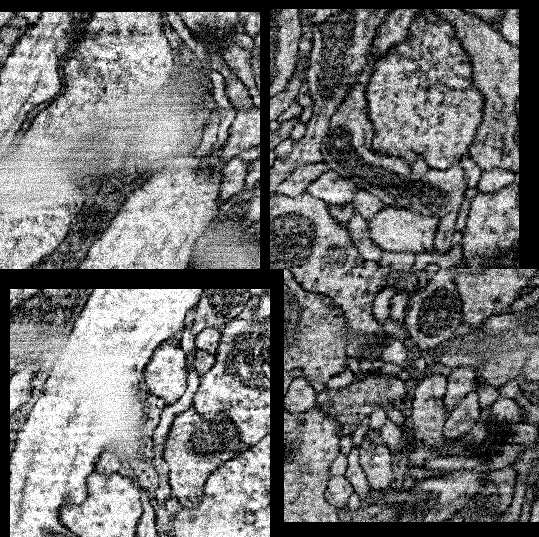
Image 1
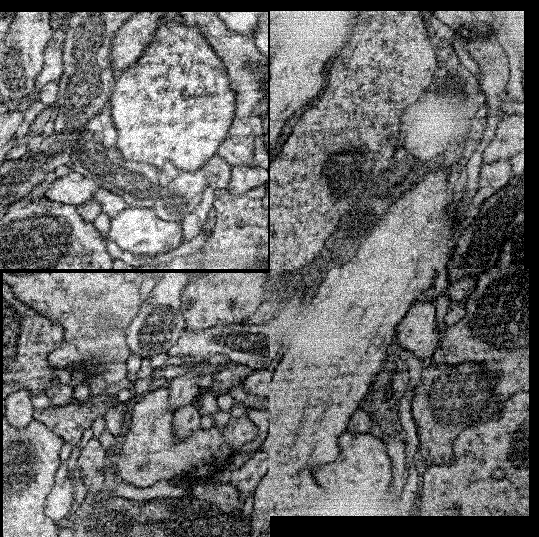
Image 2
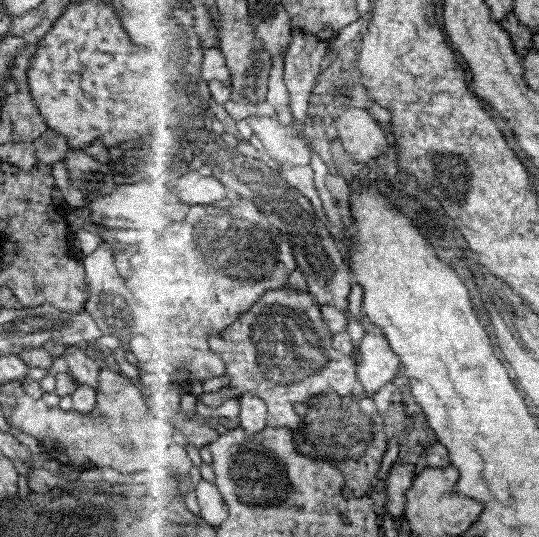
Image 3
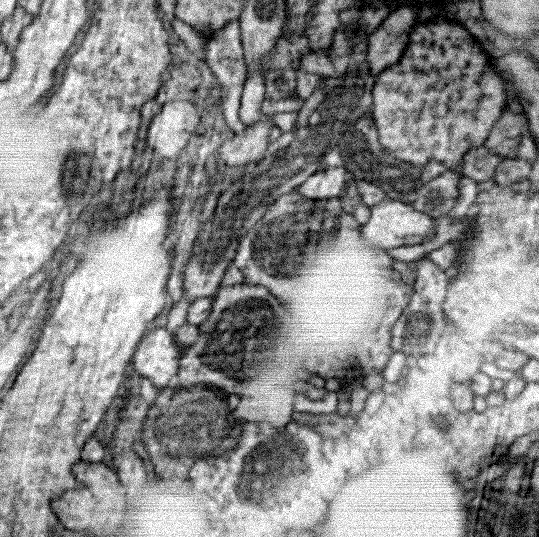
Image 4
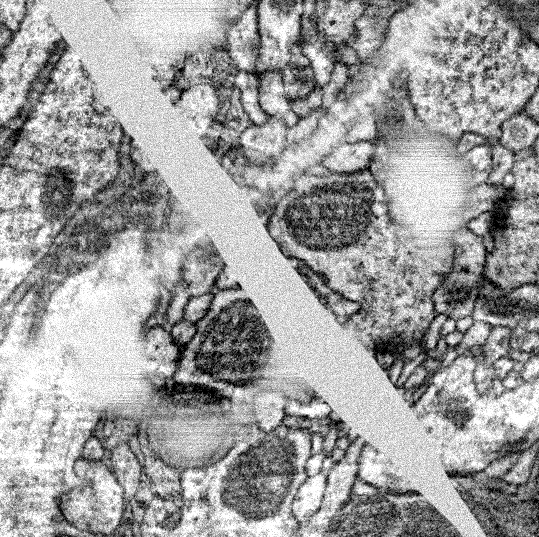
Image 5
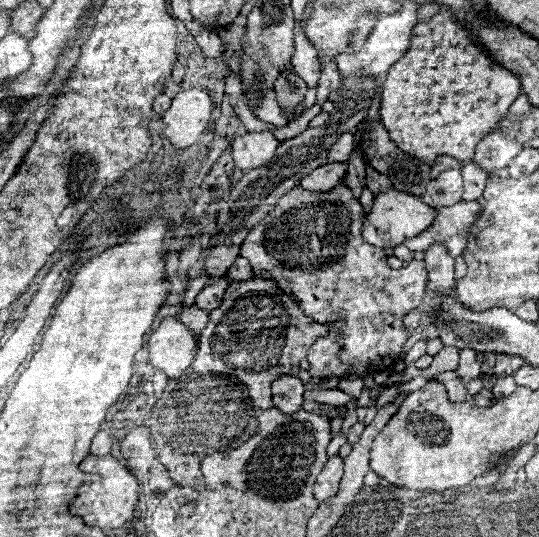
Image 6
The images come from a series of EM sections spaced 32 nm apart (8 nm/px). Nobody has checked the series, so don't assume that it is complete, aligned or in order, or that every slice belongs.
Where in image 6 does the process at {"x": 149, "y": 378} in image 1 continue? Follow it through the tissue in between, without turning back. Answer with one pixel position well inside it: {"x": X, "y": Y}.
{"x": 173, "y": 346}

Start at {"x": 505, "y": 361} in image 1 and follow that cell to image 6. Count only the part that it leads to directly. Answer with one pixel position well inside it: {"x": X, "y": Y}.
{"x": 506, "y": 364}

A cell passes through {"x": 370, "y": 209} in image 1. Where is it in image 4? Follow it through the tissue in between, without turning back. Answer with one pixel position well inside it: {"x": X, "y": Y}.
{"x": 370, "y": 194}

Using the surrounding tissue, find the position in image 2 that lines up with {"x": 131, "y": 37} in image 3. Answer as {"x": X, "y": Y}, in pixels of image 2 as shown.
{"x": 136, "y": 60}

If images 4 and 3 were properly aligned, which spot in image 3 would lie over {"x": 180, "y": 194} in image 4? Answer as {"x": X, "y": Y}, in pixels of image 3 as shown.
{"x": 350, "y": 199}

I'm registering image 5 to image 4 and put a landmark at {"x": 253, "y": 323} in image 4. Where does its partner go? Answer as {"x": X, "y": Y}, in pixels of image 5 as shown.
{"x": 248, "y": 325}

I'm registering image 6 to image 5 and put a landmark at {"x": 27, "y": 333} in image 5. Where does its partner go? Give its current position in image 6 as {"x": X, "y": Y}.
{"x": 49, "y": 310}

